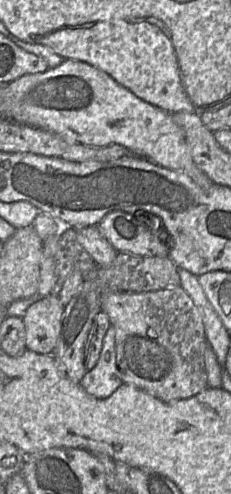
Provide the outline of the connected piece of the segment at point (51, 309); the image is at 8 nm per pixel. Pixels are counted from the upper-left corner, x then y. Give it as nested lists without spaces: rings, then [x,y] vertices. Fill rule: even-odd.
[[[47,296],[32,303],[23,316],[26,348],[37,354],[52,354],[62,327],[64,306],[59,297]]]

